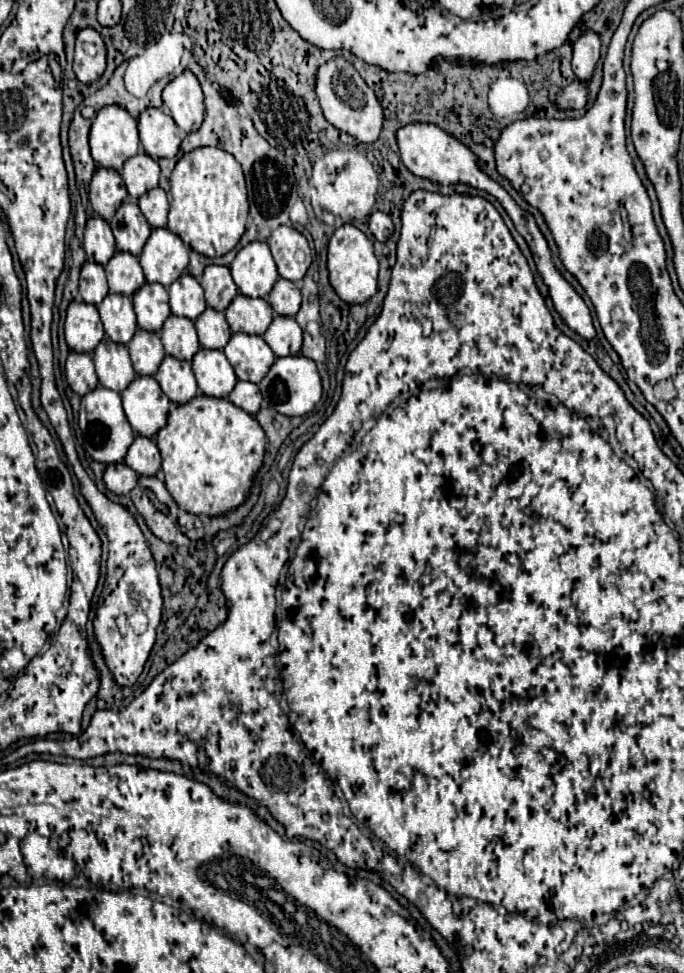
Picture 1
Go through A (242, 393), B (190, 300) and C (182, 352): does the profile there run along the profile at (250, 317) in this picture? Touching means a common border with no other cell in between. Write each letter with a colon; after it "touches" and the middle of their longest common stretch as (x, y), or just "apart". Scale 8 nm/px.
A: apart
B: apart
C: apart

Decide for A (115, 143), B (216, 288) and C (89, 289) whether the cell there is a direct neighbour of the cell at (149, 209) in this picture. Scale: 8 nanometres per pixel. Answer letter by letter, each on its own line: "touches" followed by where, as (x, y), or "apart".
A: apart
B: apart
C: apart

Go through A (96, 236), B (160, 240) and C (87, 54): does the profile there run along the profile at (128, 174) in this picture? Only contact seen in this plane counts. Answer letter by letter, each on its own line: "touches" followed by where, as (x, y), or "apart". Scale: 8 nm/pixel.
A: apart
B: apart
C: apart

